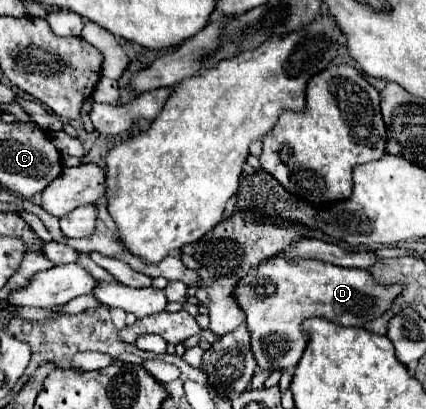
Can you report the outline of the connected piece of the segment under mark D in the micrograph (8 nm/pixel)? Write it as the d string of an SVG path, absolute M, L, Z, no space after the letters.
M275 257L265 261L259 267L253 267L249 271L249 275L245 277L245 281L239 281L237 289L235 289L235 297L241 305L241 309L247 313L247 327L251 329L251 349L255 353L257 359L257 367L259 369L293 369L307 343L309 337L307 333L301 329L301 323L309 317L329 317L335 323L341 325L351 325L351 327L363 327L365 323L381 317L395 301L397 295L401 295L403 285L395 283L395 285L379 285L373 275L369 271L363 269L345 269L345 267L335 267L331 263L321 263L317 259L283 259L283 257Z

